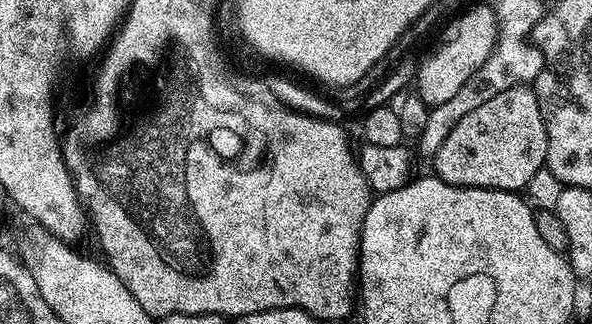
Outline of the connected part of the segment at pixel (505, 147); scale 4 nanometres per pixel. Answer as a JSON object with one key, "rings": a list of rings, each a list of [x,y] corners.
{"rings":[[[513,86],[497,94],[497,98],[489,98],[489,102],[477,106],[477,110],[469,110],[453,130],[449,130],[449,138],[441,142],[441,146],[433,157],[434,175],[462,188],[500,188],[506,192],[523,190],[528,187],[530,179],[537,170],[545,167],[547,162],[547,122],[541,114],[539,99],[531,86]]]}

